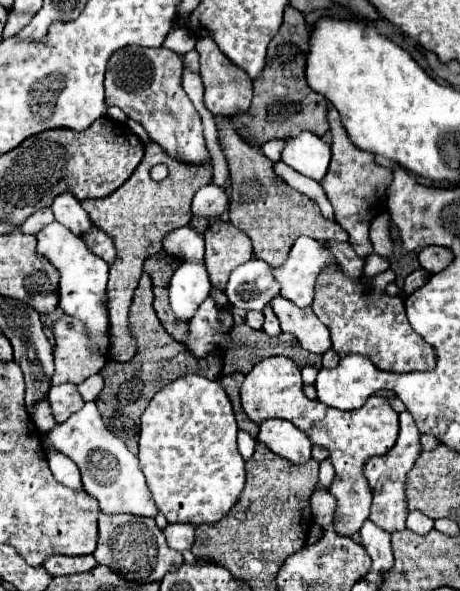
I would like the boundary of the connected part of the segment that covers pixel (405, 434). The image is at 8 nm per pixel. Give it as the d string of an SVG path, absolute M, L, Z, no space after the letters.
M402 411L400 413L400 435L398 435L398 441L396 445L382 457L372 457L368 463L366 463L366 479L370 483L370 489L372 489L372 495L374 495L374 501L372 501L372 511L370 511L370 519L386 529L388 533L394 533L394 531L400 531L404 529L404 521L406 521L406 515L408 515L408 505L406 505L406 493L404 493L404 487L406 487L406 475L408 471L414 467L418 455L422 453L422 445L420 445L420 429L416 427L412 415L408 411Z

